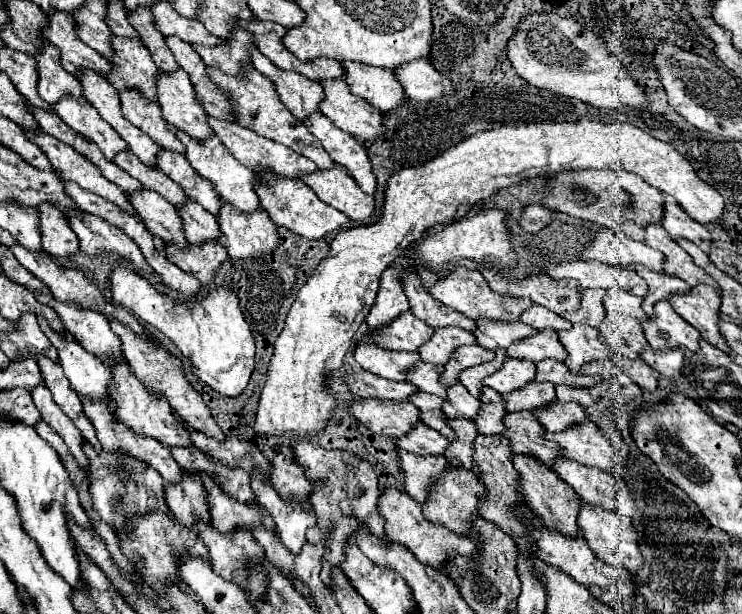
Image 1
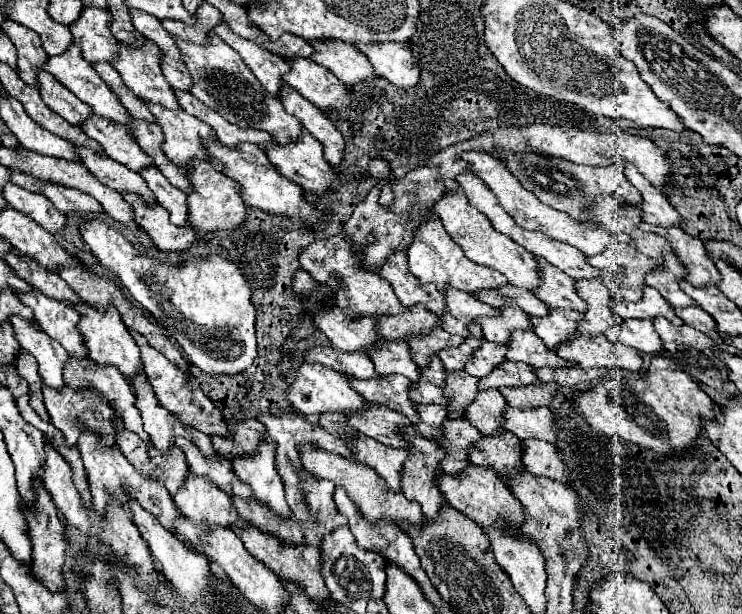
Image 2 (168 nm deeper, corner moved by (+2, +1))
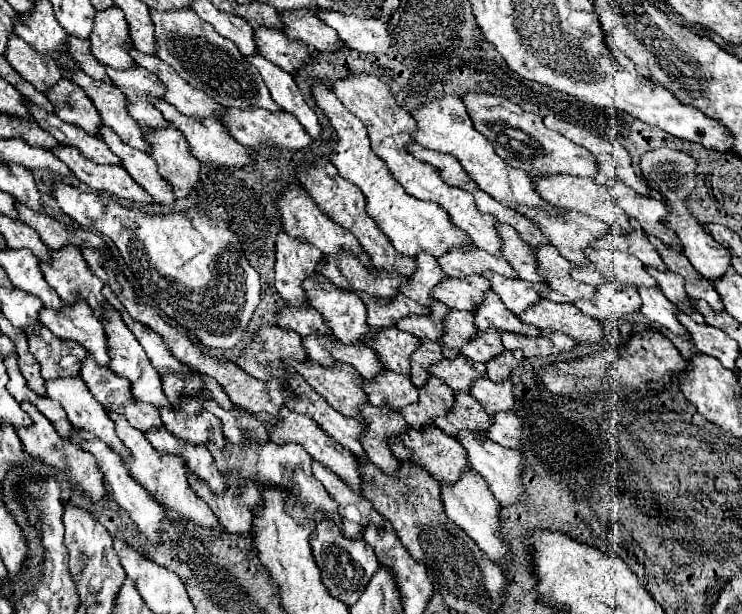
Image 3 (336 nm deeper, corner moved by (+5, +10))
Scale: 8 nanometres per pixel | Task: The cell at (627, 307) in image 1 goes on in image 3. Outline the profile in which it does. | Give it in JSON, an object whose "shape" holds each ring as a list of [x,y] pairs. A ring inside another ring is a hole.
{"shape":[[[554,246],[534,248],[534,252],[540,260],[542,276],[546,278],[546,282],[550,286],[548,300],[562,302],[562,304],[564,302],[574,304],[576,300],[592,300],[594,298],[596,288],[588,286],[588,284],[582,284],[582,282],[572,278],[572,270],[576,268],[576,264],[562,258],[558,248],[554,248]]]}

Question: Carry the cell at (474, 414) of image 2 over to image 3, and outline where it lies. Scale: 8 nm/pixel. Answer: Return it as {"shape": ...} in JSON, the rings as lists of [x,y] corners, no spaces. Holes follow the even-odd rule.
{"shape":[[[458,356],[456,360],[442,360],[432,364],[430,374],[440,378],[454,392],[470,392],[474,378],[486,376],[486,366],[474,364],[472,360],[466,360],[466,356]]]}

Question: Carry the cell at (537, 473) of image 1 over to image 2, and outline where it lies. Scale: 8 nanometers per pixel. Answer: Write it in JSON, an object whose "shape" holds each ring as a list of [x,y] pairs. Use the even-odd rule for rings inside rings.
{"shape":[[[503,431],[499,435],[483,435],[475,445],[469,447],[467,455],[471,459],[471,463],[481,465],[485,469],[495,469],[495,471],[503,471],[503,469],[525,469],[521,467],[521,439],[517,439],[513,433]]]}

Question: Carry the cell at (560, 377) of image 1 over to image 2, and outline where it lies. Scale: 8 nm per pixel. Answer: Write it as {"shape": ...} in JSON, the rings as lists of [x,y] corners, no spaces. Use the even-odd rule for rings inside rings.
{"shape":[[[513,331],[505,355],[509,361],[523,361],[535,367],[565,367],[565,359],[547,349],[545,343],[531,331]]]}

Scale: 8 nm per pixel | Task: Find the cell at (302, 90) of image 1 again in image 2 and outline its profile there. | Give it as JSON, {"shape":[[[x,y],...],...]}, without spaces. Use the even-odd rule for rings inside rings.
{"shape":[[[219,23],[213,27],[215,35],[219,35],[229,47],[233,47],[241,59],[245,61],[245,65],[253,71],[253,75],[263,83],[263,87],[271,93],[271,95],[279,95],[279,89],[283,85],[283,75],[289,71],[289,65],[285,59],[267,53],[267,49],[261,49],[261,45],[241,39],[237,37],[237,33],[233,33],[225,23]]]}

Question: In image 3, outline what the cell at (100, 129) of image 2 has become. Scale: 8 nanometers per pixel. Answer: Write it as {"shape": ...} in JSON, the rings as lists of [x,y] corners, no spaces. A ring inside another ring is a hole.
{"shape":[[[60,80],[58,86],[50,88],[46,96],[50,98],[60,120],[80,126],[86,134],[100,138],[100,128],[104,126],[102,116],[80,86],[70,84],[68,80]]]}

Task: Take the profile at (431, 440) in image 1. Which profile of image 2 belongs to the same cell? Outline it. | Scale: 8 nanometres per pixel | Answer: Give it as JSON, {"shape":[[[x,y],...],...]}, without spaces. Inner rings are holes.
{"shape":[[[367,403],[369,409],[365,413],[345,413],[347,425],[351,425],[355,431],[381,441],[383,445],[389,447],[405,447],[405,439],[401,439],[399,427],[411,427],[409,419],[393,409],[385,409],[385,405],[377,403]]]}

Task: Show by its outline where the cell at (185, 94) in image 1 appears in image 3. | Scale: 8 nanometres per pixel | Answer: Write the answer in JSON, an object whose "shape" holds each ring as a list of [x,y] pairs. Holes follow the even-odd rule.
{"shape":[[[110,8],[106,12],[96,12],[96,20],[94,20],[94,32],[90,36],[90,44],[92,44],[92,54],[110,68],[134,68],[134,58],[130,56],[130,48],[134,48],[134,40],[130,36],[130,26],[122,14],[120,8]]]}

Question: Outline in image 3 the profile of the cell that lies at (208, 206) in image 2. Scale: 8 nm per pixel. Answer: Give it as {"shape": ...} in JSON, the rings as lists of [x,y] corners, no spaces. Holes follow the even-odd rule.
{"shape":[[[168,126],[158,132],[146,132],[146,140],[152,146],[152,158],[158,164],[160,176],[174,186],[176,198],[196,194],[200,186],[200,162],[192,156],[182,132]]]}

